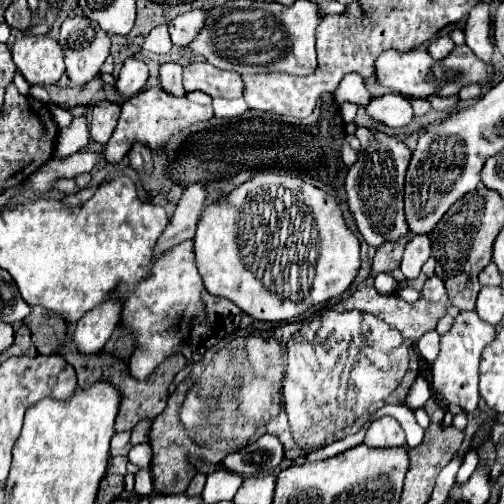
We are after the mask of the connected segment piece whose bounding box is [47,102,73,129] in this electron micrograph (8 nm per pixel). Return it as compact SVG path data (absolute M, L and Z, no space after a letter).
M48 102L47 104L53 115L54 121L56 122L58 129L67 127L71 123L73 115L69 110L66 110L60 106L56 106L52 102Z

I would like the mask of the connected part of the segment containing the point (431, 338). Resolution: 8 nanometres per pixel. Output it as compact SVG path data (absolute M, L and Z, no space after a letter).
M430 330L426 332L420 342L418 342L418 352L422 358L426 358L428 362L434 362L436 356L438 356L438 348L440 348L440 334L436 330Z

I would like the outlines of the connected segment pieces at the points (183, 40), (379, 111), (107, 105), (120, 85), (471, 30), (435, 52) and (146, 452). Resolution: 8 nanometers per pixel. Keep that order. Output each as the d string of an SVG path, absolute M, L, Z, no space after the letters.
M194 8L194 10L170 20L168 28L170 28L170 38L172 38L174 46L180 46L180 48L188 46L202 32L206 16L208 16L208 10Z
M384 94L384 96L376 96L372 98L366 106L366 114L388 126L388 128L402 128L408 126L414 118L414 112L410 101L406 96L398 96L398 94Z
M100 100L92 106L90 136L94 142L106 144L116 128L120 116L120 100Z
M128 58L122 66L122 72L116 82L114 94L118 96L134 96L138 94L148 80L148 66L138 58Z
M486 2L476 4L468 14L464 34L466 34L466 44L484 62L490 62L494 54L494 44L490 40L490 26L492 26L490 24L490 4Z
M440 36L440 38L434 38L428 46L428 54L434 58L434 60L444 60L454 48L454 42L450 40L450 36Z
M150 444L132 446L128 458L130 458L130 462L136 464L138 468L148 468L148 466L150 466L150 460L152 460L152 448L150 448Z

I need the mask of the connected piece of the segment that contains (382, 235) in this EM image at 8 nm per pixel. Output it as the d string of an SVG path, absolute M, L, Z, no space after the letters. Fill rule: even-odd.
M356 128L354 134L362 142L362 148L360 160L348 170L346 176L348 206L364 240L370 246L382 246L384 242L398 240L408 232L404 216L404 176L412 154L404 142L388 134L374 134L368 128Z

